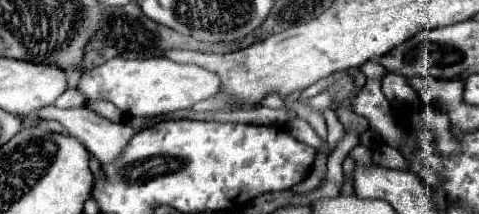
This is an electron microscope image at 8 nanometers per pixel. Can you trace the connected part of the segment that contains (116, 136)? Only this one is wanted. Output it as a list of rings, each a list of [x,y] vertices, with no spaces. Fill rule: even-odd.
[[[51,104],[51,106],[39,108],[35,114],[37,114],[37,118],[39,118],[39,120],[43,120],[43,122],[49,122],[49,120],[57,120],[57,122],[61,122],[61,124],[69,130],[69,134],[71,134],[71,136],[75,136],[79,142],[83,142],[83,144],[87,146],[87,150],[89,150],[89,152],[93,152],[93,154],[95,154],[95,158],[97,158],[101,164],[105,164],[105,162],[115,160],[115,158],[121,154],[121,150],[125,148],[125,144],[129,142],[129,138],[131,138],[135,132],[151,128],[163,120],[178,119],[178,115],[180,117],[180,113],[178,112],[180,111],[171,113],[164,118],[155,118],[139,130],[133,130],[133,128],[129,128],[129,126],[125,126],[125,124],[115,124],[115,122],[111,122],[111,120],[107,120],[107,118],[99,116],[97,112],[93,112],[93,110],[91,110],[91,108],[87,108],[87,106],[79,106],[79,108],[65,108],[65,110],[63,110],[63,108],[57,108],[57,106],[53,106],[53,104]]]

